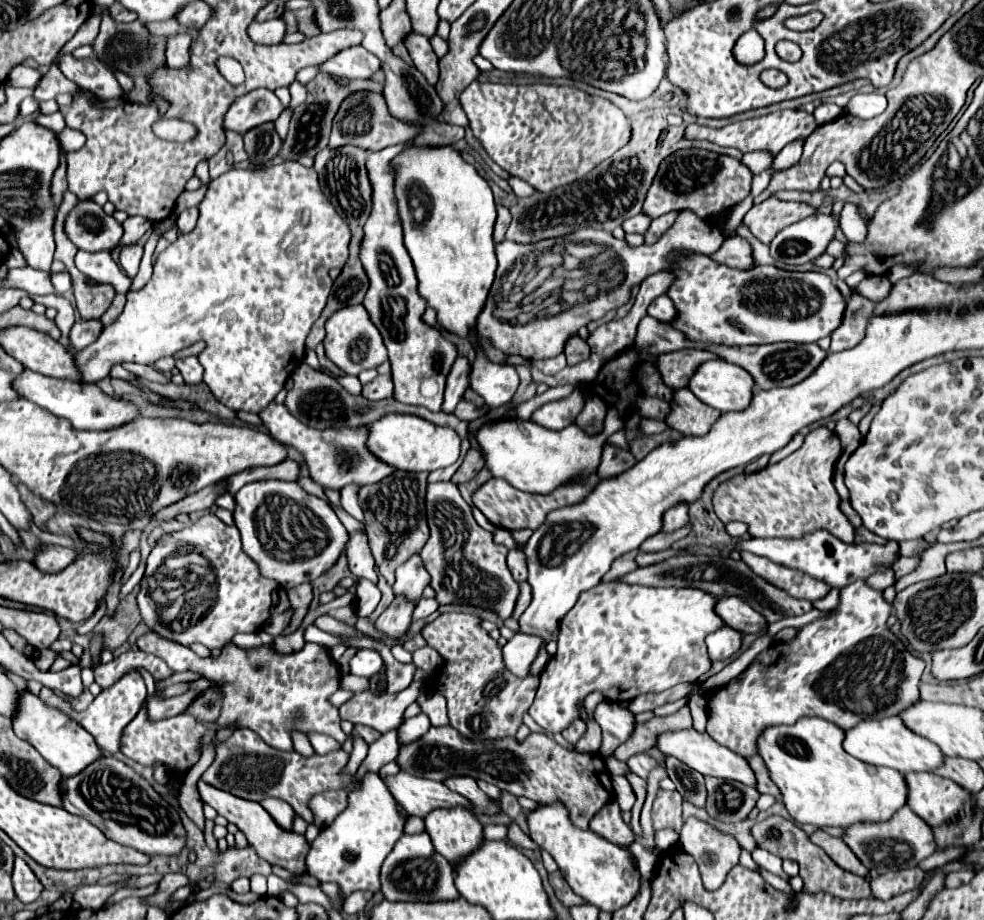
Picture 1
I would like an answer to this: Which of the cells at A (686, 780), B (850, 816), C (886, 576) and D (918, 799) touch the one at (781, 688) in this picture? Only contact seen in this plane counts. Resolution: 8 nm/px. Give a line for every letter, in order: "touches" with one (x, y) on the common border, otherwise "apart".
A: apart
B: touches (795, 722)
C: touches (872, 586)
D: apart

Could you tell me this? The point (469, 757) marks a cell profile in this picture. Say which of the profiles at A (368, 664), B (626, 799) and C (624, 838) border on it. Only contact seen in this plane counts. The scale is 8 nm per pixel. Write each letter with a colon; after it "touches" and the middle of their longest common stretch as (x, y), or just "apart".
A: apart
B: touches (614, 787)
C: touches (598, 813)

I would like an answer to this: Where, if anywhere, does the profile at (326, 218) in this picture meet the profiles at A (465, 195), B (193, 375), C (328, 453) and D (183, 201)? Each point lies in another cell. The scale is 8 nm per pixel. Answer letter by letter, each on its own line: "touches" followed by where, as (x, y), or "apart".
A: apart
B: touches (201, 366)
C: touches (265, 405)
D: touches (204, 196)

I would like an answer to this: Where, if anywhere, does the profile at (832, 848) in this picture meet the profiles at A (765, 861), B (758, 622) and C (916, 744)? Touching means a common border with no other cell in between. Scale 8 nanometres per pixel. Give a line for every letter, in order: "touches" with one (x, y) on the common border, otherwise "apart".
A: apart
B: apart
C: apart

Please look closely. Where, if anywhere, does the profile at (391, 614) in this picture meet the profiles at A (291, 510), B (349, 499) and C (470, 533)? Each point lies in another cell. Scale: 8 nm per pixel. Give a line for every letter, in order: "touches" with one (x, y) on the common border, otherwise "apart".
A: apart
B: apart
C: apart

